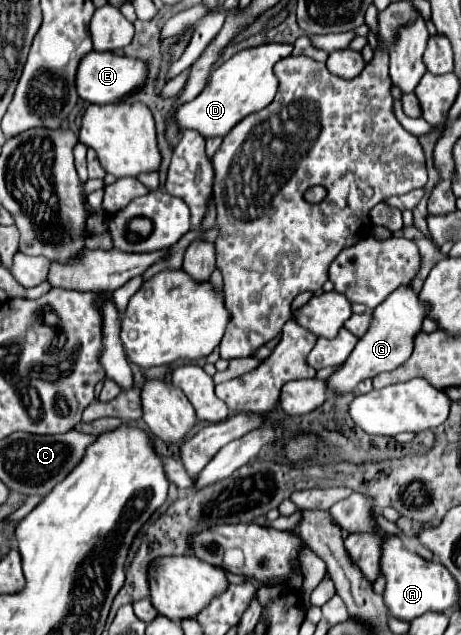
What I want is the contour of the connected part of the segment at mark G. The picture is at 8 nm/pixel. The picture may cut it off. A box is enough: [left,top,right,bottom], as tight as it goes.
[326,287,424,395]

